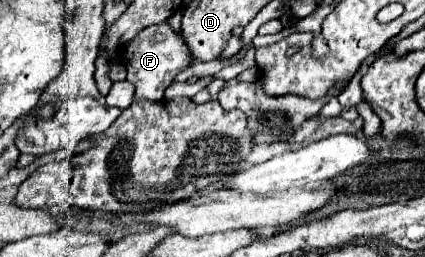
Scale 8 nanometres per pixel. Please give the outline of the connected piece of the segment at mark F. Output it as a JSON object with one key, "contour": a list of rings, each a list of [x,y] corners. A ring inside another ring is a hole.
{"contour":[[[168,22],[148,26],[128,46],[128,82],[136,86],[136,98],[158,102],[164,98],[164,90],[172,84],[174,76],[192,64],[194,56],[182,34],[174,32]]]}

